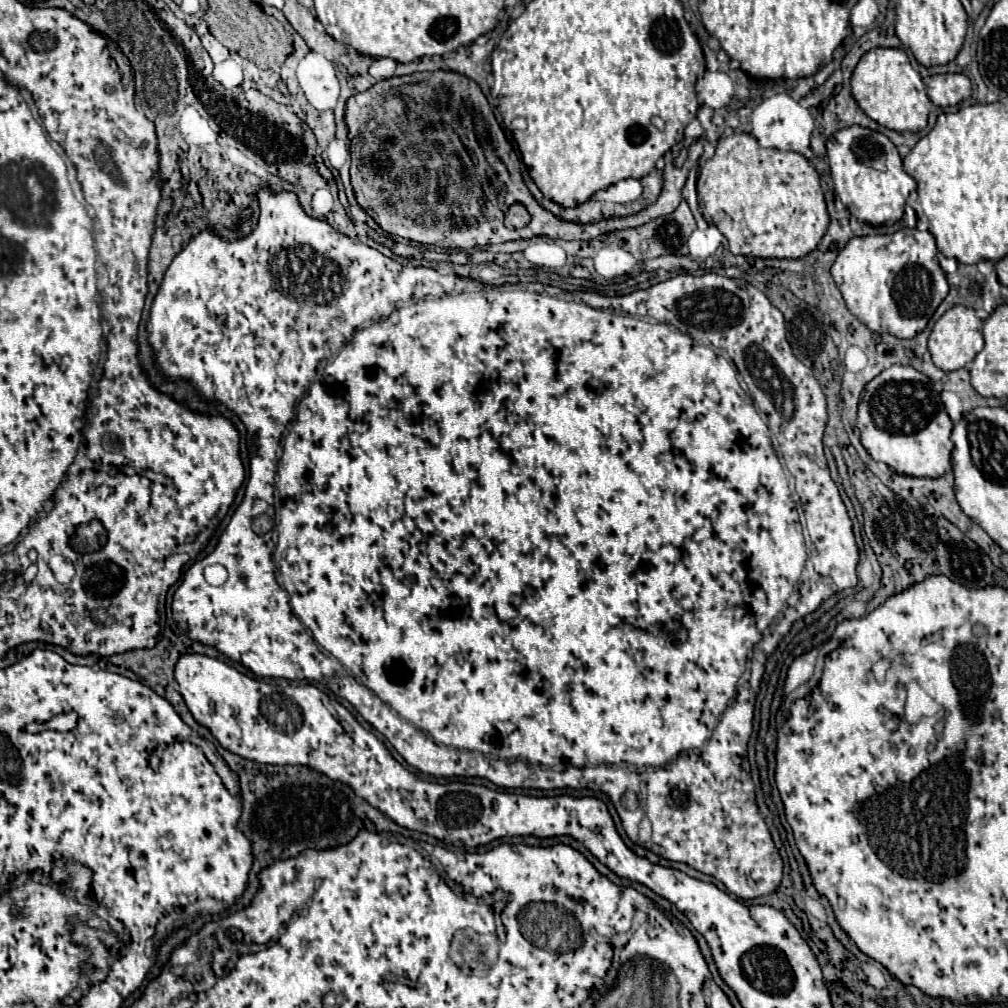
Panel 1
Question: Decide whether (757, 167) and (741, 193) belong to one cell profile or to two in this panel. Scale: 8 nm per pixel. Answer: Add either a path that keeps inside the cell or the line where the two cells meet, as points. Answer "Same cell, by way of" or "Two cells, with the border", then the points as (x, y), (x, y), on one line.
Same cell, by way of (748, 189)

